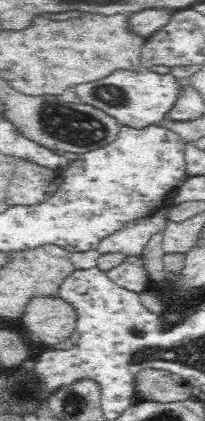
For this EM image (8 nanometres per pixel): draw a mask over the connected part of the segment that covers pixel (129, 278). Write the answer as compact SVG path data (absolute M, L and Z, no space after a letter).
M126 256L124 262L107 270L106 276L120 288L128 289L134 294L149 288L151 282L144 263L138 256Z

